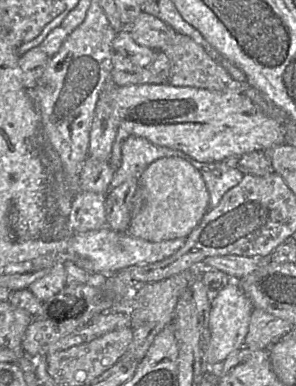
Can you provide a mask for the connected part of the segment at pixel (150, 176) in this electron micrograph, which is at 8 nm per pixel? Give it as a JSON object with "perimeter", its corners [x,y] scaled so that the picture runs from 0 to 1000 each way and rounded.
{"perimeter":[[[554,407],[514,420],[473,461],[483,531],[446,565],[432,604],[446,611],[541,627],[632,617],[706,544],[709,503],[699,479],[645,420]]]}

